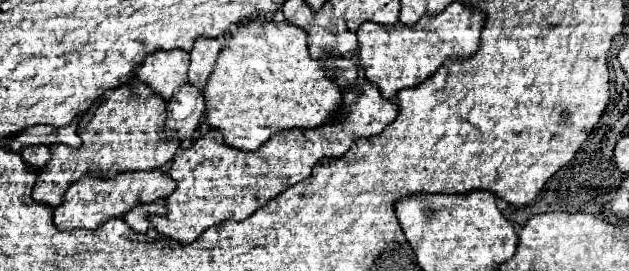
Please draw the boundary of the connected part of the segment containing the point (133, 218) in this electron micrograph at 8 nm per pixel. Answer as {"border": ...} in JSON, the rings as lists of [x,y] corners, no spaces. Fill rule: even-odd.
{"border":[[[154,201],[154,203],[138,203],[136,207],[132,207],[128,213],[124,213],[124,221],[138,233],[146,233],[148,227],[150,227],[150,221],[148,221],[148,215],[164,215],[166,213],[166,207],[164,207],[164,201]],[[144,221],[144,227],[140,225]]]}

